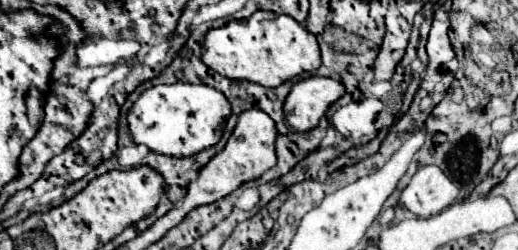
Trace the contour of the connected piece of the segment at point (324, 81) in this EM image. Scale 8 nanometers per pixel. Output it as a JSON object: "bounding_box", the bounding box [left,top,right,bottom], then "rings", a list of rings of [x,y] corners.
{"bounding_box":[284,76,346,132],"rings":[[[310,76],[298,80],[284,102],[286,122],[298,132],[316,128],[328,106],[336,102],[344,92],[346,88],[338,78]]]}

